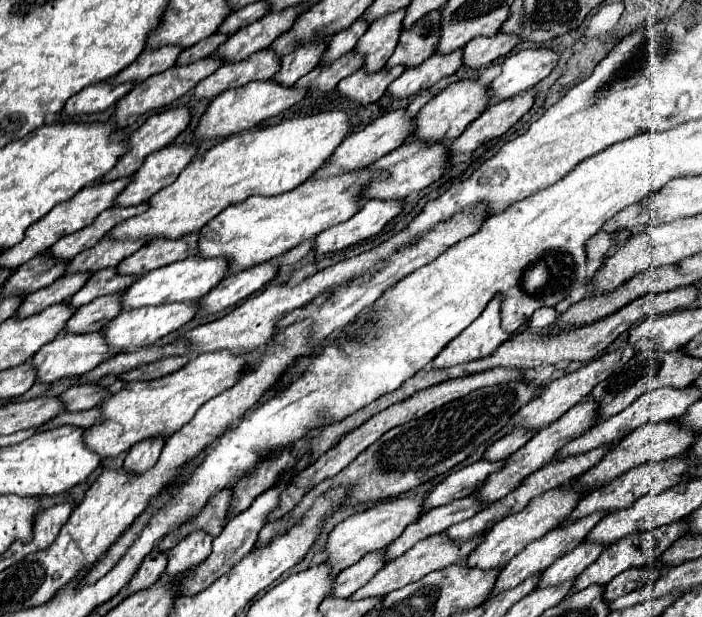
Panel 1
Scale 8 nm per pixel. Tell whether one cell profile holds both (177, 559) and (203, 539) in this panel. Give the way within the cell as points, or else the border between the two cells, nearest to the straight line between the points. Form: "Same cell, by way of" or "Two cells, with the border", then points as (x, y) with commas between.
Same cell, by way of (198, 538)

